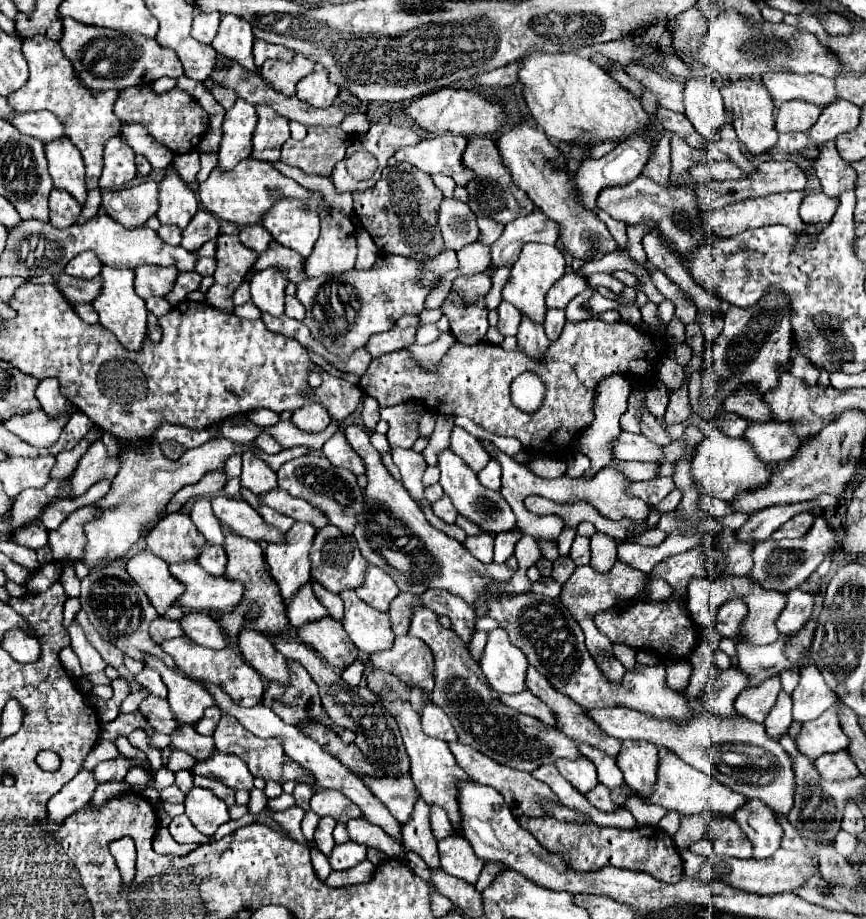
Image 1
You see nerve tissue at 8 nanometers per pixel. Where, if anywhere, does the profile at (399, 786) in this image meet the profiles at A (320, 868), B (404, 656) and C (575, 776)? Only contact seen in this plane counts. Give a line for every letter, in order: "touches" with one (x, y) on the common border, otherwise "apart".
A: apart
B: apart
C: apart

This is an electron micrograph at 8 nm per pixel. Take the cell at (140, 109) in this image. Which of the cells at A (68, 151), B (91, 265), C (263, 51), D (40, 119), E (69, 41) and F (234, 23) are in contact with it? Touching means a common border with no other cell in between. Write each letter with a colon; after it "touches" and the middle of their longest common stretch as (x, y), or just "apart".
A: apart
B: apart
C: apart
D: apart
E: touches (135, 85)
F: apart

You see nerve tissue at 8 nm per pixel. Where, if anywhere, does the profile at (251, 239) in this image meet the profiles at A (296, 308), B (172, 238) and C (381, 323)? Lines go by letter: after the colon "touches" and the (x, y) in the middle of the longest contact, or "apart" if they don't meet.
A: apart
B: apart
C: touches (266, 248)

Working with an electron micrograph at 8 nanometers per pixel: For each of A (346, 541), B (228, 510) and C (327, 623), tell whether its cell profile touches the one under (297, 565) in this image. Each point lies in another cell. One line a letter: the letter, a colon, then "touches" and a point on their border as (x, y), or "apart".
A: touches (309, 555)
B: touches (278, 542)
C: apart

